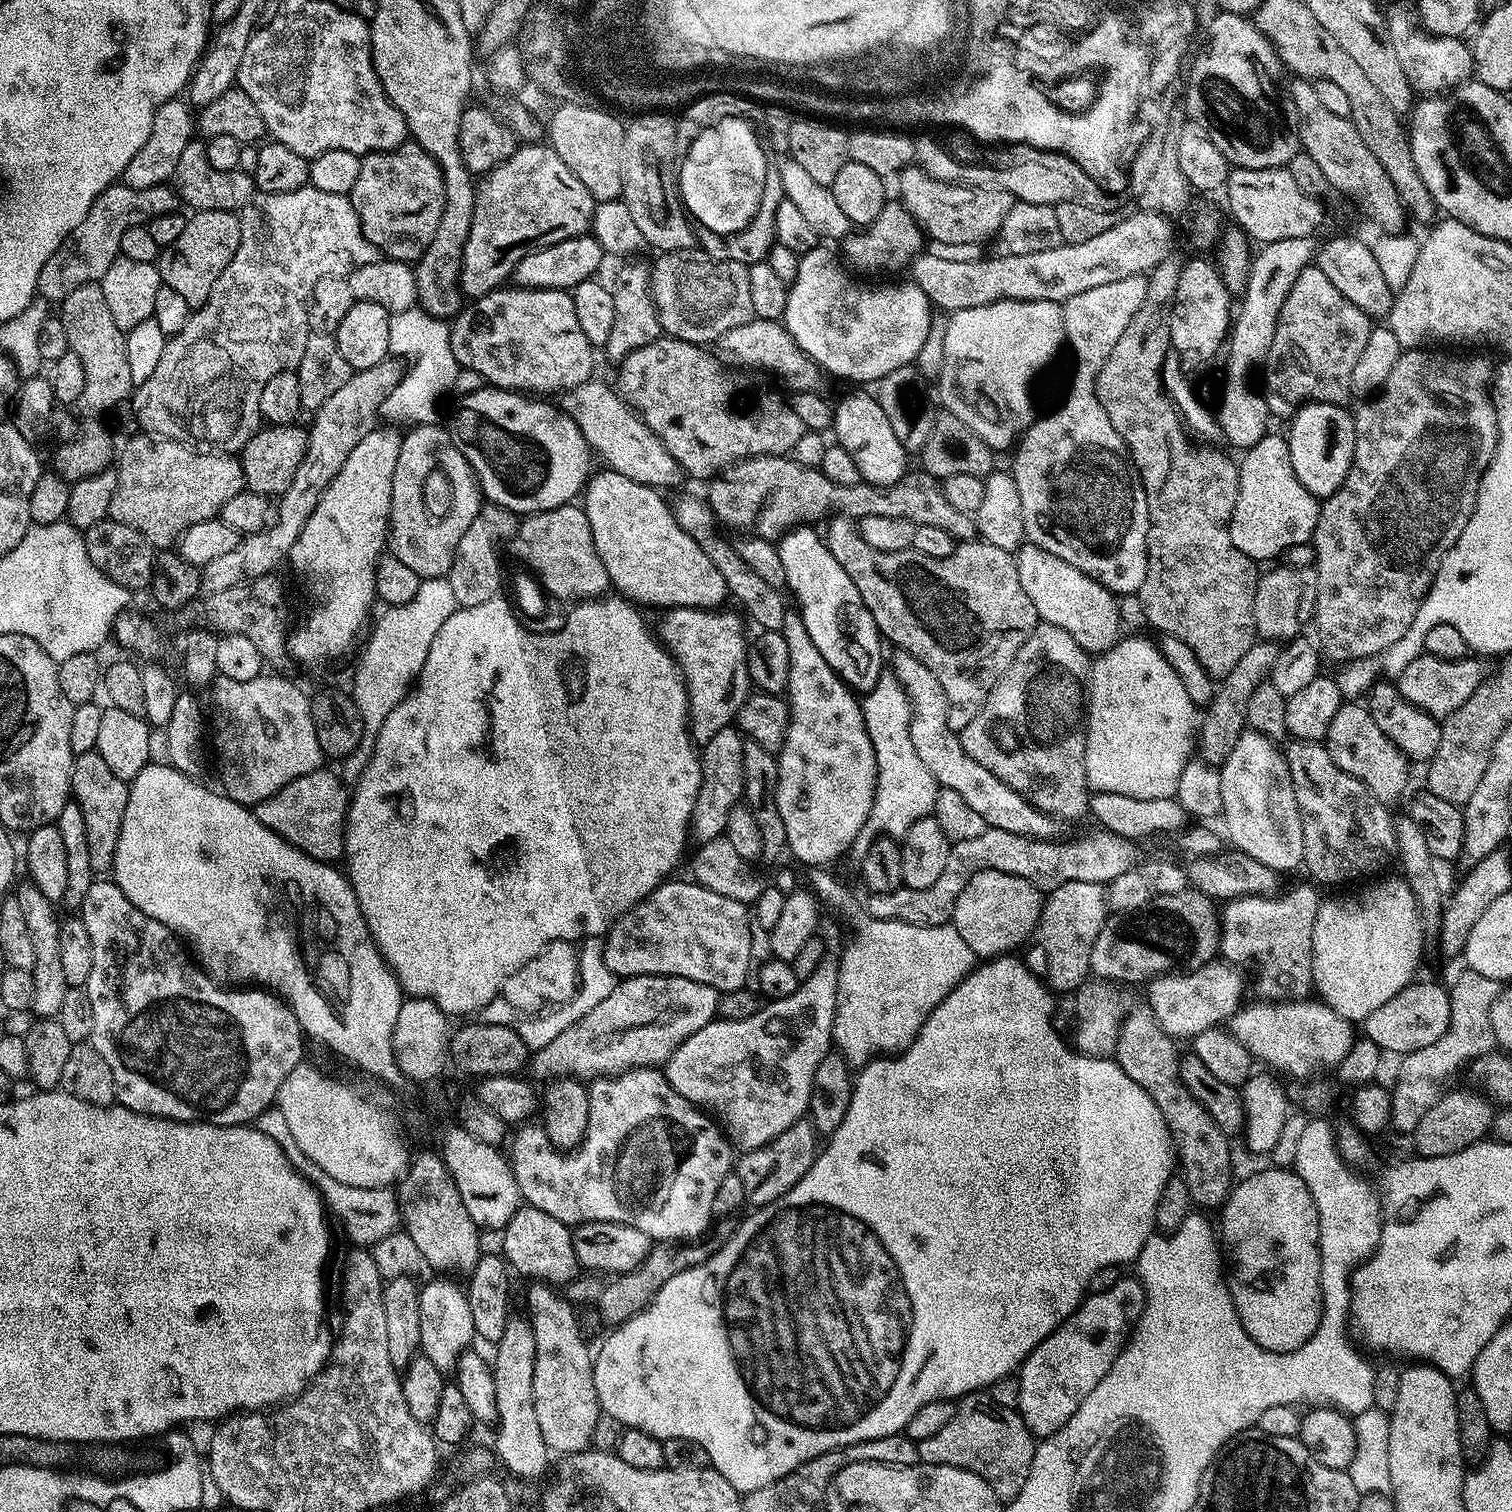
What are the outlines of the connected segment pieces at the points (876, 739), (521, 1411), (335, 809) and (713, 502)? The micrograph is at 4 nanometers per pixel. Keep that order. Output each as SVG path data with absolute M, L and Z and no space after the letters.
M891 674L881 675L880 680L863 697L862 709L864 711L864 725L870 734L870 742L874 746L874 754L876 755L876 793L870 806L870 814L850 849L850 856L853 856L853 861L856 862L864 857L866 850L879 836L903 838L914 822L933 815L936 810L936 794L938 791L936 779L930 774L930 770L926 770L922 758L918 758L918 753L914 750L914 742L910 742L912 707L908 701L908 695L895 676Z
M509 1319L506 1330L499 1344L495 1345L496 1360L491 1361L494 1374L494 1394L498 1414L494 1431L496 1431L496 1448L494 1456L504 1463L505 1468L516 1476L532 1480L543 1474L548 1466L550 1450L542 1438L542 1429L538 1426L538 1414L534 1410L534 1330L527 1319Z
M322 766L310 774L302 774L302 778L294 778L294 782L286 782L282 790L255 805L254 811L262 826L274 830L274 834L310 858L340 862L344 860L344 828L348 825L349 799L349 785L333 769L331 772L328 766Z
M791 455L749 456L748 459L738 460L735 464L729 464L727 468L715 473L707 481L706 487L708 487L706 502L721 525L729 524L730 527L737 528L740 534L761 536L763 540L773 542L779 541L785 532L797 526L815 525L817 523L815 520L823 521L833 513L853 518L870 514L882 514L885 518L906 518L906 522L916 526L938 526L958 542L975 540L978 536L975 519L962 514L962 510L955 509L946 499L941 481L923 470L909 470L904 473L902 479L885 488L863 482L854 486L838 486L830 482L830 478L826 478L826 474L822 474L819 468L802 466L792 459Z

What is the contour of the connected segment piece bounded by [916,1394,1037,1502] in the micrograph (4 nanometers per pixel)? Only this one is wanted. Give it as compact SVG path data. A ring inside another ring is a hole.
M969 1394L963 1397L950 1423L938 1430L938 1434L919 1441L916 1449L920 1463L970 1470L970 1474L978 1474L978 1478L986 1481L1000 1500L1007 1502L1022 1494L1022 1486L1030 1478L1036 1445L1032 1431L1013 1409L993 1404L988 1394Z

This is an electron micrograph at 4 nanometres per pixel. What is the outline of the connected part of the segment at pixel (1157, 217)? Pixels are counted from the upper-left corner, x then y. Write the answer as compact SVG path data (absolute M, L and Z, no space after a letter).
M1135 211L1086 242L1062 243L1054 250L1042 250L1038 254L1001 254L993 260L950 262L950 258L938 258L928 250L912 261L911 279L920 285L937 309L945 308L948 314L999 300L1063 302L1074 298L1074 294L1082 294L1082 290L1118 282L1118 278L1143 276L1173 255L1172 243L1176 240L1172 233L1173 221L1160 212Z

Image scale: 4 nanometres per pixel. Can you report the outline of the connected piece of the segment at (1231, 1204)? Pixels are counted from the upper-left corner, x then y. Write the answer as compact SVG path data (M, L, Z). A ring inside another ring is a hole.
M1264 1168L1261 1172L1256 1172L1253 1176L1246 1177L1241 1184L1239 1181L1233 1187L1232 1191L1228 1194L1227 1200L1222 1205L1220 1214L1220 1228L1218 1224L1218 1232L1222 1237L1223 1247L1227 1251L1228 1248L1232 1251L1232 1272L1230 1268L1232 1301L1238 1310L1238 1318L1242 1322L1246 1334L1250 1334L1250 1338L1254 1338L1254 1342L1258 1342L1258 1346L1262 1346L1271 1352L1293 1352L1294 1350L1298 1350L1318 1330L1320 1319L1324 1317L1324 1295L1320 1289L1320 1231L1318 1230L1318 1210L1316 1209L1314 1198L1306 1186L1306 1182L1302 1182L1302 1178L1298 1178L1295 1170L1288 1169L1287 1172L1284 1168Z

